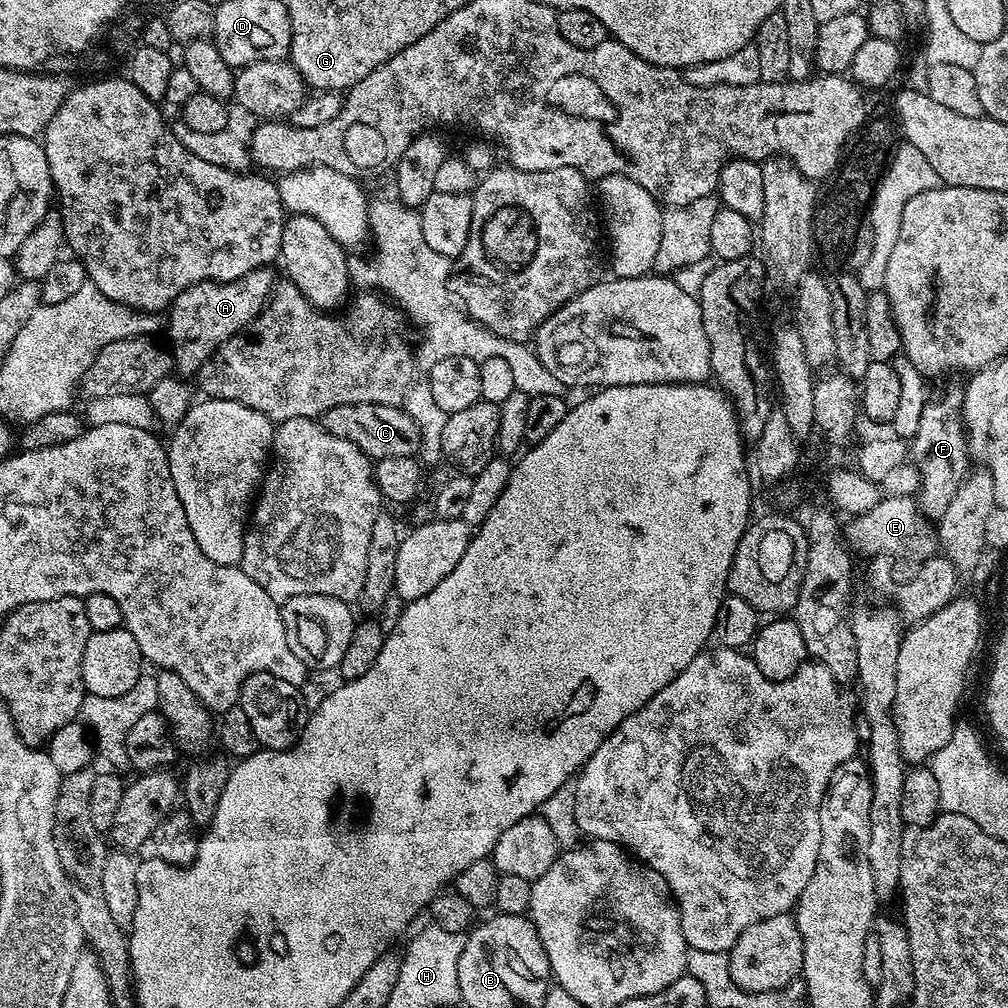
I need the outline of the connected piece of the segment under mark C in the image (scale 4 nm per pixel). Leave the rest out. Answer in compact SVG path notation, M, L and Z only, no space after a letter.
M351 404L334 406L322 417L324 429L365 452L375 462L382 458L406 458L420 451L420 428L403 407L383 408L377 404Z

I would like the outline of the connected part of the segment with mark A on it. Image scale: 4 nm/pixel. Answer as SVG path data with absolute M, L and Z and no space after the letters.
M271 267L259 268L229 284L195 284L178 294L171 308L167 309L166 317L168 340L172 343L171 363L181 377L195 377L221 344L244 331L259 316L272 295L272 271Z

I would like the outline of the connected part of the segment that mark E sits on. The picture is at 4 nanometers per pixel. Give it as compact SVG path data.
M884 496L874 510L851 517L842 535L853 553L861 552L867 558L888 554L884 552L905 552L912 562L925 562L938 552L937 529L921 512L919 503L913 497Z

